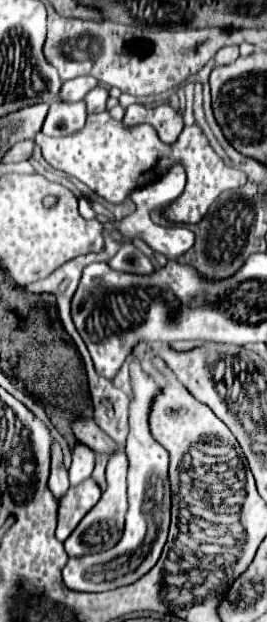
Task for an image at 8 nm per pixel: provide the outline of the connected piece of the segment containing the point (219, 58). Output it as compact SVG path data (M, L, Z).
M226 46L226 48L218 50L218 54L214 56L214 62L216 62L216 66L226 66L226 64L232 64L238 56L240 56L238 46Z

